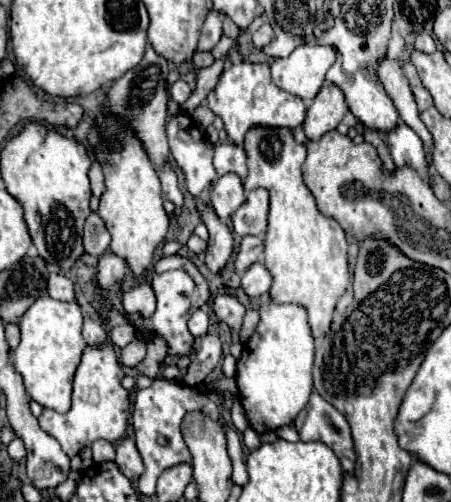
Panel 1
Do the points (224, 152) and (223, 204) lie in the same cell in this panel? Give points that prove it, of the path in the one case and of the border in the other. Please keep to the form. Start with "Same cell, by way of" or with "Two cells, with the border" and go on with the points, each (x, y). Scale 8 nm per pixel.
Two cells, with the border (217, 177), (222, 177), (226, 174), (235, 174), (236, 176), (240, 177), (240, 180), (243, 181)

